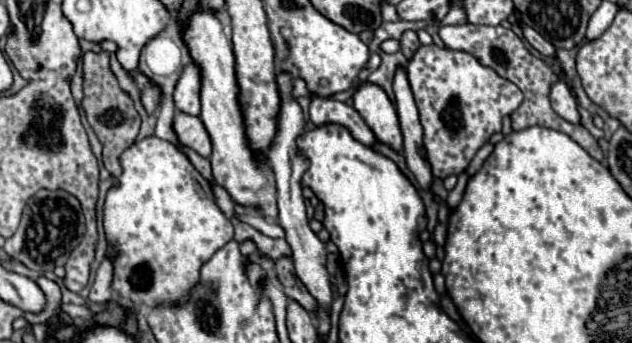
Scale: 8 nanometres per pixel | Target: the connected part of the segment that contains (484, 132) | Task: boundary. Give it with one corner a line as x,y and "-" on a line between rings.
436,44
422,46
406,70
424,128
426,160
432,176
440,180
462,174
478,148
484,146
494,132
500,132
502,118
522,104
520,88
480,64
470,52
440,48

